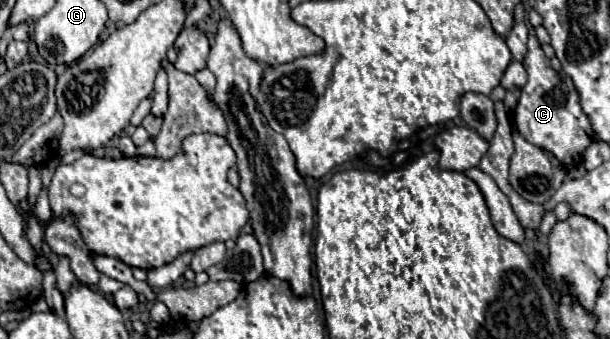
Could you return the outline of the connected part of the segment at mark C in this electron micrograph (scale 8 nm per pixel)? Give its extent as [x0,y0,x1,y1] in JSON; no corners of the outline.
[515,34,593,168]

